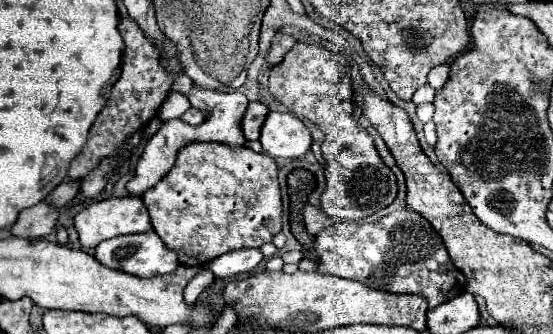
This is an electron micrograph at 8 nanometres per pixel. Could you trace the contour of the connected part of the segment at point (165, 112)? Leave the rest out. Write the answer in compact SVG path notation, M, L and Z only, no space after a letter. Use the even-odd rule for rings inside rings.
M170 91L159 109L158 116L163 121L180 118L190 106L186 96L175 91Z

